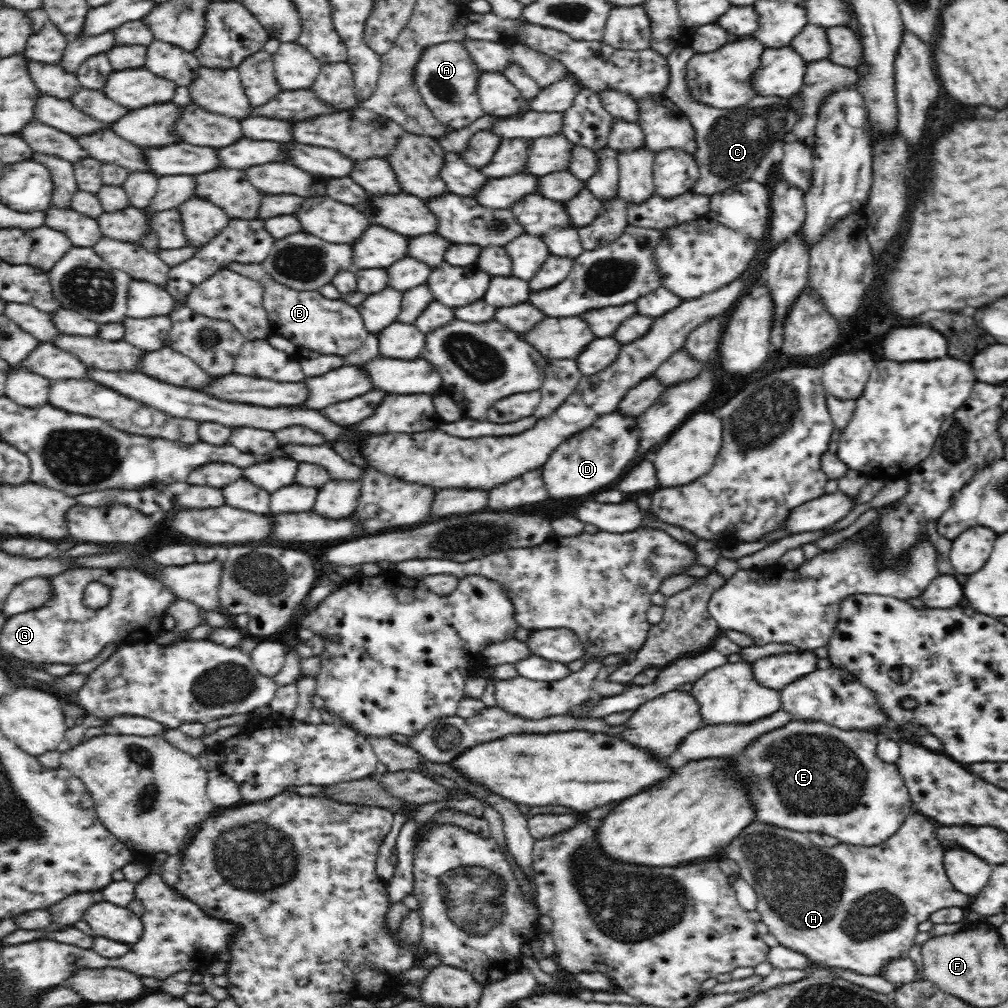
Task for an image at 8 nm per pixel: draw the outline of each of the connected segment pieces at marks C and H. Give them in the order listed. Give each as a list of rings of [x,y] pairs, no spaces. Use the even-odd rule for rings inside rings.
[[[680,45],[667,57],[670,80],[663,94],[676,105],[678,110],[686,113],[694,127],[697,140],[694,155],[699,167],[699,180],[694,184],[692,192],[698,192],[710,198],[731,186],[751,180],[762,158],[770,152],[773,144],[787,138],[794,120],[800,116],[790,105],[792,96],[782,98],[781,96],[756,95],[744,106],[723,109],[695,102],[690,96],[686,80],[688,59],[695,54],[691,46]]]
[[[912,812],[906,817],[902,826],[898,828],[898,832],[893,834],[888,840],[879,843],[876,846],[851,845],[851,844],[836,844],[834,848],[824,848],[824,846],[814,846],[808,840],[808,833],[794,832],[786,830],[779,826],[771,824],[762,824],[757,820],[752,821],[736,838],[733,838],[727,846],[726,856],[732,858],[740,867],[740,876],[752,886],[757,892],[758,904],[756,910],[762,917],[761,922],[764,923],[769,930],[769,933],[778,940],[779,944],[796,951],[808,957],[810,961],[826,965],[836,969],[846,969],[854,971],[861,975],[880,975],[883,966],[891,960],[902,956],[908,957],[910,948],[914,944],[914,938],[918,933],[917,928],[920,923],[928,921],[930,915],[940,909],[948,907],[956,907],[963,909],[969,904],[969,895],[958,892],[950,882],[945,868],[943,867],[943,852],[942,845],[934,833],[934,825],[932,820],[920,812]]]

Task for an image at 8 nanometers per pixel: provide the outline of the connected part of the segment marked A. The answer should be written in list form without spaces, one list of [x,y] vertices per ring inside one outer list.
[[[461,41],[441,42],[421,52],[415,66],[415,85],[433,115],[440,122],[460,130],[485,115],[476,91],[480,73],[482,71],[474,64]]]

